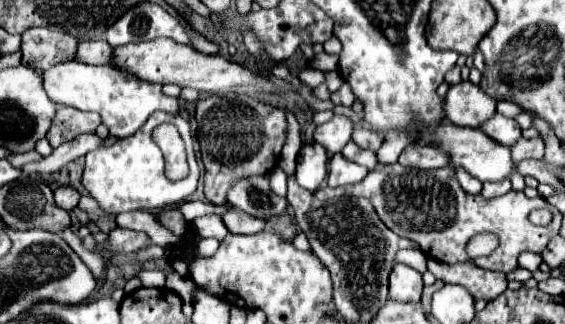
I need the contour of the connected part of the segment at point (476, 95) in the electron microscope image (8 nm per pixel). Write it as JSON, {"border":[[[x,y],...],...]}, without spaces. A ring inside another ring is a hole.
{"border":[[[462,81],[452,85],[444,97],[446,117],[460,127],[478,129],[496,113],[496,99],[492,99],[480,85]]]}

